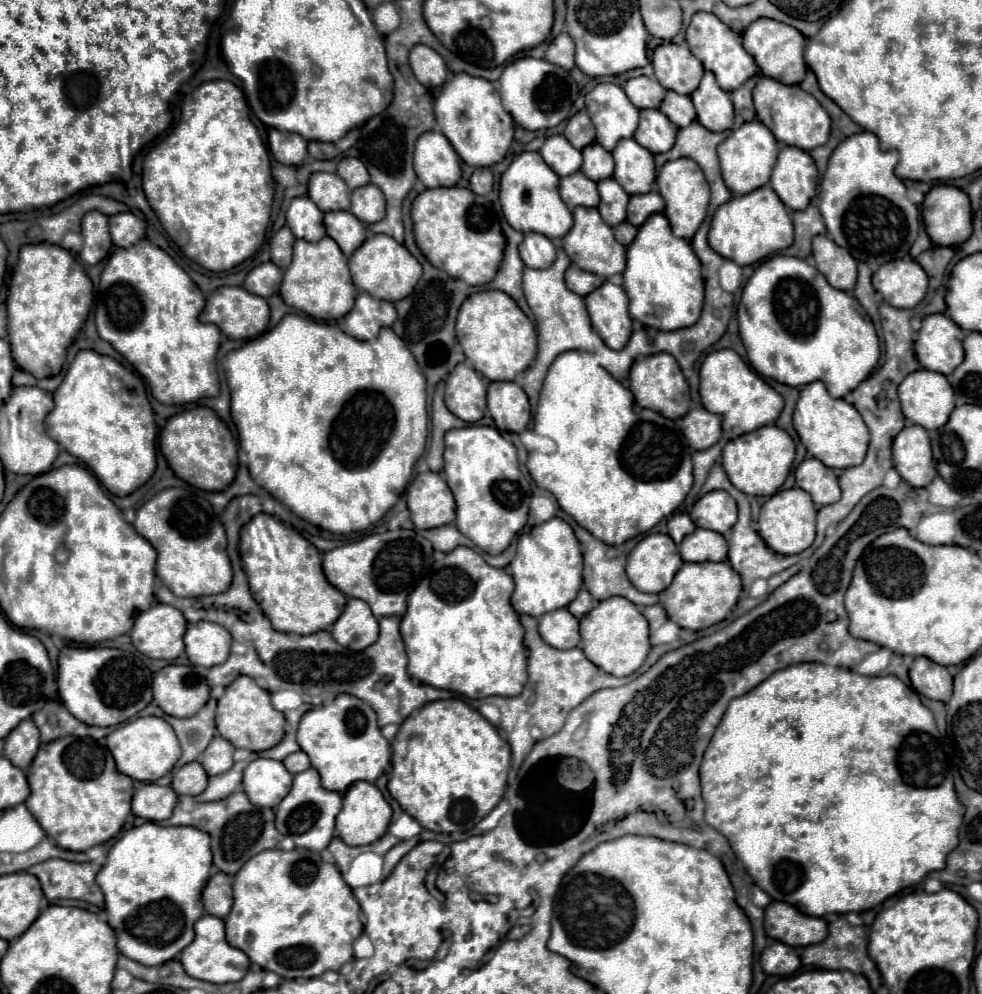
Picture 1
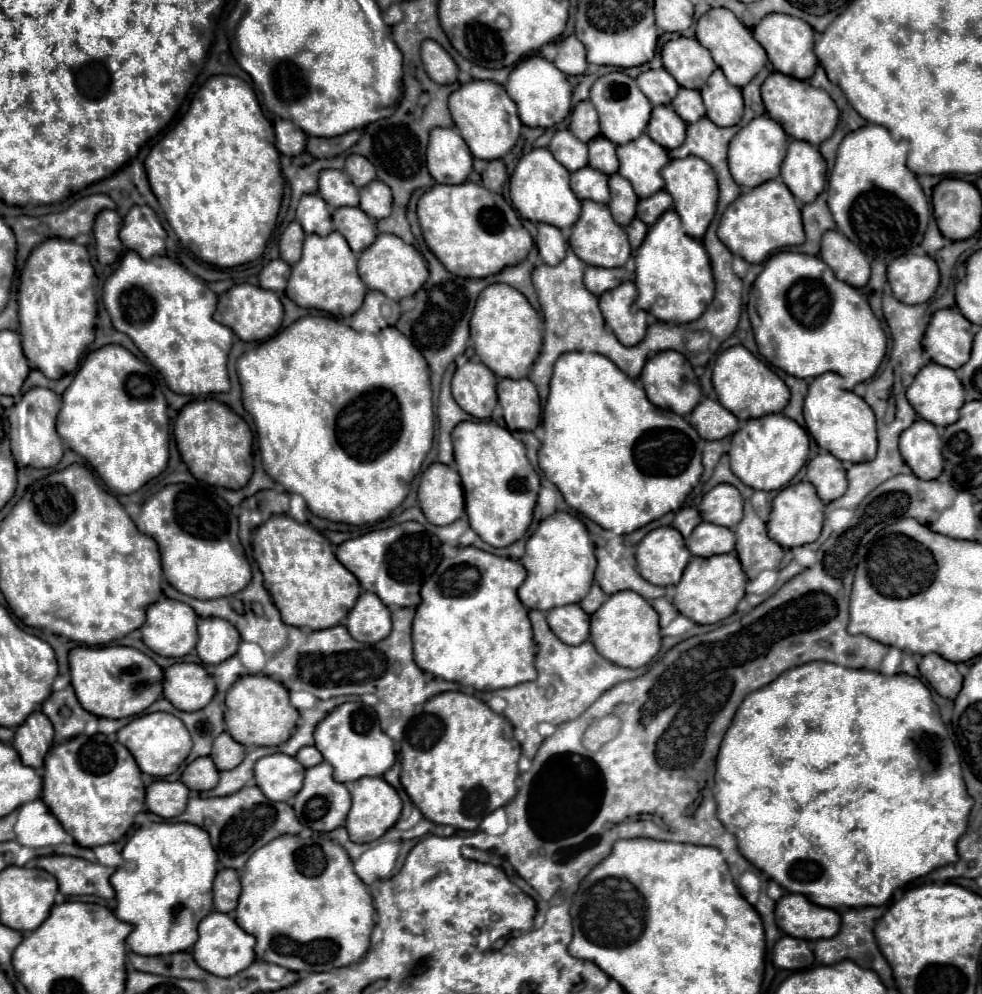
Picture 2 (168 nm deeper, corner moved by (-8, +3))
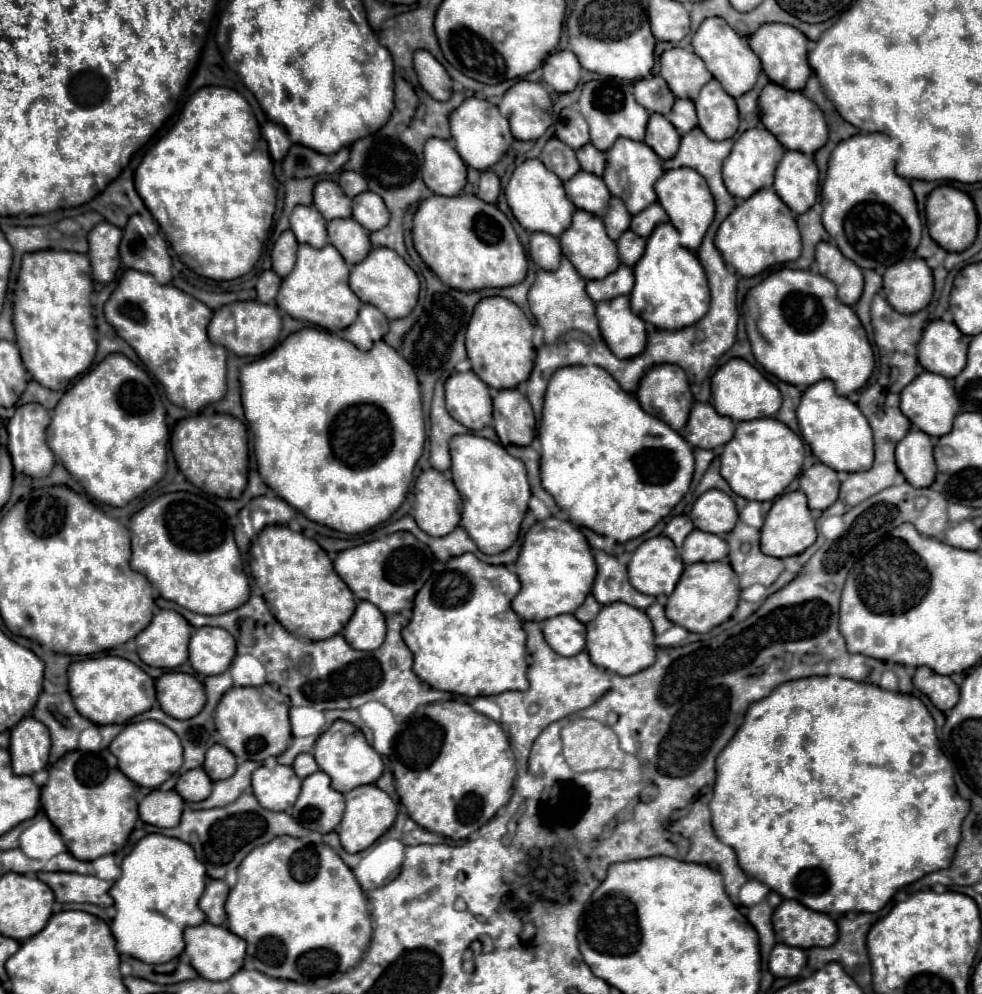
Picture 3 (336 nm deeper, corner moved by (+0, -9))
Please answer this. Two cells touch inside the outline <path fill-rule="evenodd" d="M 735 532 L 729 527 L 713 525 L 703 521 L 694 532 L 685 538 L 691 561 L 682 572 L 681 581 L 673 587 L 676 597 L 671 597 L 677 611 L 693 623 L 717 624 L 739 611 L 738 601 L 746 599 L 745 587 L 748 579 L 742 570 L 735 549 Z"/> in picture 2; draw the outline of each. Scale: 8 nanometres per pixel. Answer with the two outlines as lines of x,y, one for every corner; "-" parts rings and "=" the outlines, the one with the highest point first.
703,521
694,528
694,532
685,538
690,554
698,557
712,557
732,553
735,549
735,532
729,527
713,525
=
735,551
712,557
692,556
682,572
681,581
673,587
676,597
671,597
677,611
693,623
717,624
739,611
738,601
746,599
745,587
748,579

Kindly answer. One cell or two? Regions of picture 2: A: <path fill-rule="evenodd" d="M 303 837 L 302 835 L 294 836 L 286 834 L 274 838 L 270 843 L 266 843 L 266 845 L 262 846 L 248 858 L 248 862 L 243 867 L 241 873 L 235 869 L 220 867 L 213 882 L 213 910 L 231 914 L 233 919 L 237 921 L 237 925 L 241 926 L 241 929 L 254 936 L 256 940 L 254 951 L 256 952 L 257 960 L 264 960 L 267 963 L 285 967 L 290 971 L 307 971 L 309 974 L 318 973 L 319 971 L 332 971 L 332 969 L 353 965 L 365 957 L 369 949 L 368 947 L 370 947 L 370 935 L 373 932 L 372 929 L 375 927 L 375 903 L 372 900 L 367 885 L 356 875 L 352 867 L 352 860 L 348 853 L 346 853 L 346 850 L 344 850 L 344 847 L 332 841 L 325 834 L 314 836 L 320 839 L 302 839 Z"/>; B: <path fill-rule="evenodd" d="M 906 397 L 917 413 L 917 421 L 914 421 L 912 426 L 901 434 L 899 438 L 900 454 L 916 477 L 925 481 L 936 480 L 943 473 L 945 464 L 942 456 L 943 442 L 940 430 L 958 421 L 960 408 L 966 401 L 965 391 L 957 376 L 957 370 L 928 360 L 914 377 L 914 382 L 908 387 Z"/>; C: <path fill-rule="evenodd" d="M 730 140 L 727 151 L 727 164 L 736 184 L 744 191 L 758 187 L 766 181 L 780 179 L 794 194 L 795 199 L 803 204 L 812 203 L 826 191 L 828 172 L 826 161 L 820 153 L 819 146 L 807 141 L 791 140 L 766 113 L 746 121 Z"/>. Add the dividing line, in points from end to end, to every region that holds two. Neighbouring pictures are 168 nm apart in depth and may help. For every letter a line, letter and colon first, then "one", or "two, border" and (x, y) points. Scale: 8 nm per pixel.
A: two, border (240, 873), (240, 894), (232, 915)
B: two, border (917, 418), (924, 418), (940, 429)
C: two, border (791, 140), (780, 165), (779, 178)

